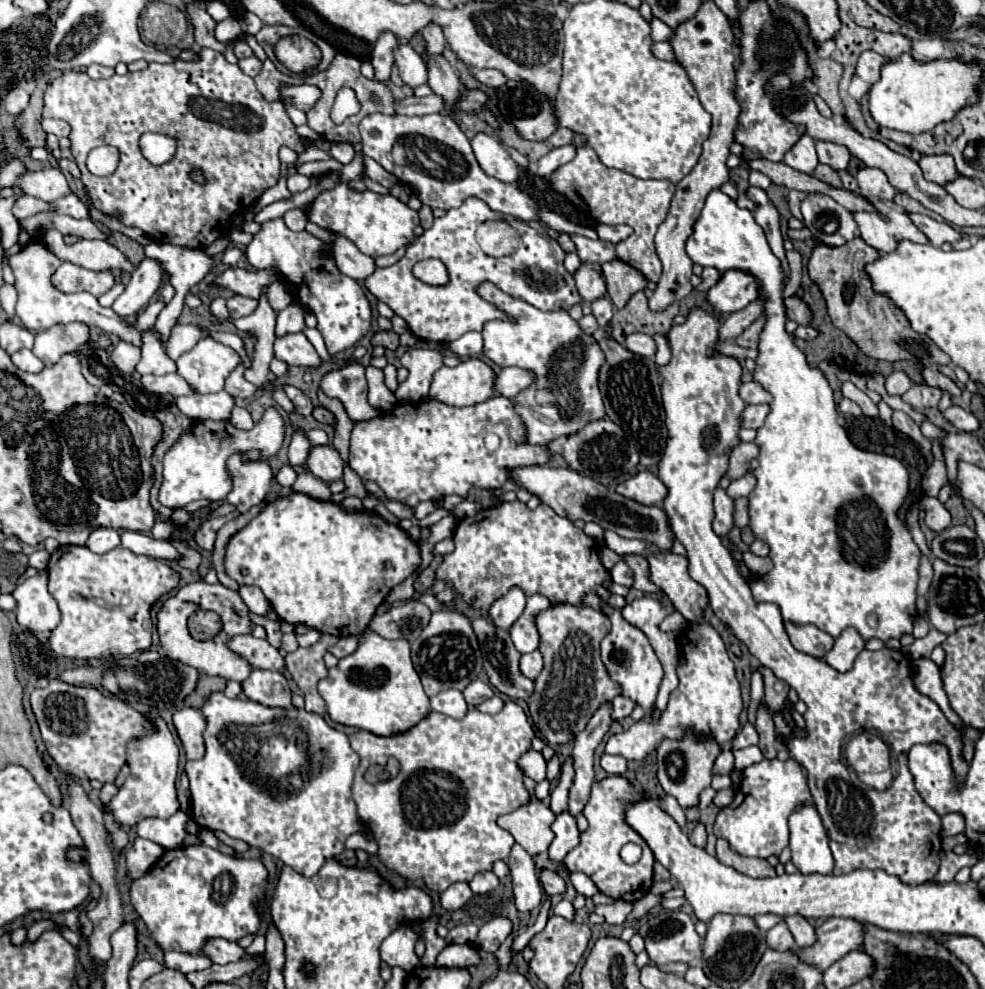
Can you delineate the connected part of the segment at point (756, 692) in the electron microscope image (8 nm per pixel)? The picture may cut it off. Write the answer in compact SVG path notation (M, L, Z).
M755 666L753 668L753 676L751 676L751 706L749 706L749 720L755 720L755 710L761 704L763 698L763 676L761 676L761 668Z

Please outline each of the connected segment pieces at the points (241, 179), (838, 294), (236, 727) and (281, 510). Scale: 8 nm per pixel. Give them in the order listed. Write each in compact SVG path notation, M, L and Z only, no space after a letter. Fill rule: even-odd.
M201 48L201 56L195 62L151 62L145 70L127 72L125 76L113 74L107 80L93 80L85 72L67 70L55 78L45 92L43 118L49 116L63 118L71 124L71 152L81 168L81 180L89 192L89 200L97 210L123 214L123 224L143 230L143 234L155 238L155 242L187 248L207 248L211 242L229 236L231 218L251 210L261 194L277 184L281 178L277 156L281 146L289 146L299 154L305 150L285 104L281 100L265 100L251 76L243 74L237 64L229 64L221 52L209 48ZM145 132L175 138L179 146L173 160L159 166L151 164L139 148L139 138ZM101 144L113 144L121 152L119 168L107 178L93 176L85 166L87 154ZM195 168L205 174L207 180L203 184L191 180L189 174Z
M855 236L853 240L845 242L839 248L831 248L827 244L817 244L811 252L807 270L809 278L819 286L821 294L825 290L825 302L827 312L833 320L833 324L843 330L863 354L879 360L913 360L921 366L939 366L949 364L951 358L931 342L925 334L919 334L911 330L911 324L907 322L907 316L887 294L875 294L875 288L871 286L871 278L867 278L865 266L869 262L875 262L881 258L881 252L867 246L861 236Z
M213 692L209 696L209 700L205 702L205 706L201 708L203 716L207 718L207 730L203 734L205 738L205 746L207 746L207 752L201 760L197 762L187 762L185 766L185 772L187 772L187 778L189 778L189 784L191 784L191 816L193 820L201 826L201 828L207 828L207 830L221 830L225 834L229 834L231 838L239 838L239 840L245 840L247 844L251 844L253 848L259 848L271 856L275 856L277 860L281 860L283 864L291 866L295 872L299 872L301 876L305 878L311 878L315 876L321 866L329 860L329 858L335 858L337 854L343 852L345 848L345 840L351 836L351 834L357 834L361 832L363 824L359 822L359 816L357 816L357 810L355 810L355 800L351 796L351 784L353 784L353 776L355 776L355 770L359 766L359 756L355 754L355 750L349 746L349 740L347 740L347 734L331 728L325 718L321 714L311 714L307 712L305 708L295 708L295 706L289 706L289 708L277 708L277 706L263 706L259 702L251 702L251 700L241 700L241 698L227 698L223 692Z
M291 492L283 498L275 498L275 502L267 502L267 506L245 526L241 528L227 544L227 550L225 550L225 560L223 560L223 566L225 566L225 574L231 576L237 584L245 584L245 586L257 586L263 590L265 598L269 600L271 608L277 612L277 616L289 624L305 624L309 628L315 628L323 634L333 634L333 636L359 636L371 622L371 618L375 616L377 608L383 604L383 600L387 598L387 594L391 592L393 586L401 584L403 580L407 580L419 566L421 566L421 550L419 550L419 544L401 528L401 526L395 526L395 524L389 524L385 522L377 512L373 510L355 510L355 512L349 512L345 510L343 506L339 504L333 504L333 502L319 502L303 492ZM241 568L247 568L247 574L243 576L241 574Z

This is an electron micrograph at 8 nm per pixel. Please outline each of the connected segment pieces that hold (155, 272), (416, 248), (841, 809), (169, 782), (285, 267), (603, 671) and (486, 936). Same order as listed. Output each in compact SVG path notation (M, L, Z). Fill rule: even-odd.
M143 258L141 264L133 270L125 286L125 292L115 300L111 308L119 316L135 314L143 306L147 306L147 302L157 294L157 290L163 284L163 274L165 274L165 268L161 262L153 258Z
M467 198L459 208L447 210L443 218L435 218L433 226L425 230L413 246L407 248L405 256L397 264L389 268L375 268L375 272L365 278L365 288L377 300L385 302L397 316L401 316L417 338L445 344L461 338L471 330L481 332L489 320L507 318L507 314L495 310L491 302L479 298L479 282L493 282L505 294L511 294L513 298L523 298L523 302L529 302L539 310L569 310L571 306L583 302L583 298L579 298L575 278L563 266L565 252L561 250L561 246L555 240L549 240L547 236L537 232L529 222L521 224L521 220L513 216L499 214L499 218L505 218L519 232L519 236L523 234L523 238L519 248L511 256L489 258L479 248L475 240L475 230L485 220L495 218L497 212L493 212L483 200ZM427 258L437 258L447 266L447 284L427 286L413 276L413 266L419 260Z
M691 308L687 320L683 324L675 324L671 334L667 334L667 342L671 346L671 360L665 366L659 366L659 374L663 378L661 396L665 408L665 424L669 430L665 454L659 462L659 478L667 484L669 494L665 498L665 512L669 516L669 524L673 528L675 538L685 546L689 560L689 574L695 582L699 582L707 594L715 616L749 648L749 652L759 660L759 664L773 670L773 674L785 680L791 688L797 690L799 700L807 704L807 712L803 714L807 720L807 736L793 738L787 742L789 754L795 762L799 762L809 776L809 790L815 802L815 808L823 820L823 826L829 834L829 846L835 858L833 874L853 872L857 868L867 870L885 870L887 874L895 874L903 878L903 882L927 882L935 876L941 862L941 816L923 802L921 794L915 790L915 780L907 766L907 752L913 744L943 744L949 748L951 768L955 774L955 786L963 788L969 764L961 758L961 734L959 730L945 718L941 708L929 696L923 696L915 690L911 680L911 662L903 652L881 648L877 652L863 650L851 670L839 674L835 668L827 666L823 660L803 654L793 648L789 636L783 628L783 618L779 614L779 606L775 604L759 604L753 600L749 584L739 574L739 568L731 556L731 552L721 544L721 538L713 532L713 490L719 486L719 480L727 472L727 454L731 446L737 446L739 428L741 428L741 412L745 402L739 396L741 386L741 364L737 358L727 354L711 354L711 346L719 344L719 328L721 318L703 310ZM873 728L881 734L881 738L889 744L895 758L899 760L899 774L893 784L879 792L871 786L857 786L855 778L851 778L847 762L843 762L843 742L847 736L859 730Z
M151 718L155 732L143 738L137 738L129 742L127 746L127 764L131 768L131 776L125 780L125 784L119 788L117 796L111 798L109 804L105 804L105 810L119 822L119 826L135 826L143 818L149 816L167 816L175 814L175 808L179 808L179 798L177 798L177 746L173 742L173 736L163 722L163 718Z
M275 218L261 224L261 230L253 236L253 242L247 246L247 260L253 268L277 266L279 274L295 286L297 300L317 316L317 330L321 332L329 354L351 348L369 328L371 328L371 306L361 286L343 276L331 252L323 252L323 242L311 236L309 232L293 232L285 226L283 218Z
M569 604L551 606L549 610L541 612L535 622L537 622L537 630L541 636L539 650L543 654L545 668L543 668L541 676L535 680L535 692L529 698L529 712L531 712L531 718L537 726L537 730L545 736L545 740L549 744L565 744L567 740L571 740L575 736L571 732L579 732L585 728L587 720L593 716L593 712L605 700L611 700L619 694L619 686L615 686L615 682L611 682L607 668L601 662L601 654L599 654L599 644L607 636L607 630L611 630L611 622L605 614L601 614L595 608L575 608Z
M497 916L481 926L475 944L485 952L495 952L511 934L511 930L513 930L513 922L505 916Z

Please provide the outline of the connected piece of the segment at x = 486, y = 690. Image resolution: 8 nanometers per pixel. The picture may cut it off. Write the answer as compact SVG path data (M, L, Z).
M475 680L475 682L471 682L471 686L467 686L465 690L463 690L463 696L465 696L465 702L469 704L469 706L477 706L477 704L481 704L481 702L485 702L487 698L491 698L495 692L483 682L483 680Z

